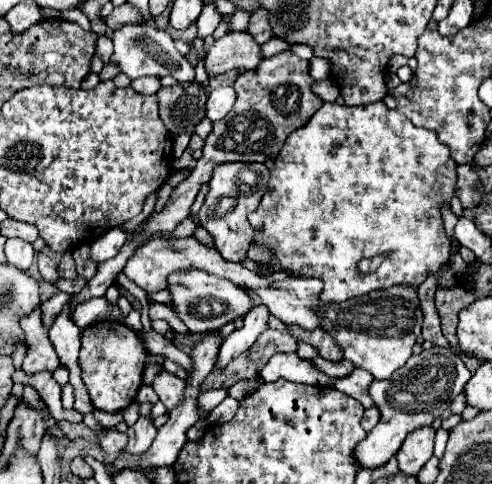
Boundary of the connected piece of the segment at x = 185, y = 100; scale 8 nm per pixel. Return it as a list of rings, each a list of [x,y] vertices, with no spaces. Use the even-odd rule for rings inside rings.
[[[192,82],[186,88],[182,84],[174,84],[170,88],[162,86],[156,96],[160,118],[172,138],[180,134],[194,134],[196,124],[206,118],[208,90],[198,82]]]

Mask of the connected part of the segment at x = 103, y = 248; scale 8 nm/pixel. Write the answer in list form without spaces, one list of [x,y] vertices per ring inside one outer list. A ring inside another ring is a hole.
[[[110,228],[106,234],[102,234],[100,238],[96,238],[90,244],[90,256],[88,260],[94,264],[102,264],[110,258],[114,258],[118,254],[118,250],[122,248],[122,244],[126,242],[126,232],[122,232],[120,228]]]

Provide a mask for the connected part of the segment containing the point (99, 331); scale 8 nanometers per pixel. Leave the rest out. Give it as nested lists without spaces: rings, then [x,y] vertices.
[[[106,320],[86,326],[82,330],[82,348],[78,362],[82,368],[84,386],[90,394],[94,408],[120,412],[130,406],[138,394],[138,388],[142,386],[142,372],[148,354],[150,352],[144,344],[144,338],[122,322],[118,324],[114,320]]]

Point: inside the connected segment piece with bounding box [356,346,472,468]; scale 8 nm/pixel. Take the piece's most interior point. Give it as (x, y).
(419, 392)

